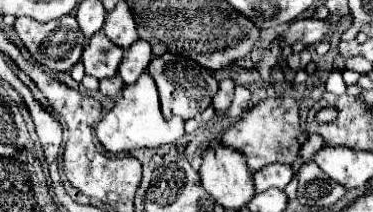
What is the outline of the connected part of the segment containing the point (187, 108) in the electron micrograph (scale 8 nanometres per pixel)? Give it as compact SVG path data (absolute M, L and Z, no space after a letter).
M155 55L149 63L149 73L157 83L161 111L163 111L165 119L171 119L173 115L191 119L199 113L203 113L211 105L211 99L219 87L217 79L213 79L213 75L205 67L201 67L189 59L183 59L183 63L179 63L179 61L175 61L175 55Z

